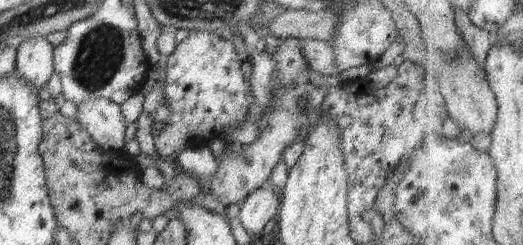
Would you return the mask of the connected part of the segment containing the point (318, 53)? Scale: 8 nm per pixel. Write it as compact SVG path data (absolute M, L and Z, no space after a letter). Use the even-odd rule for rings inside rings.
M297 39L296 43L312 70L323 76L337 76L340 73L335 68L335 49L332 45L321 40Z

